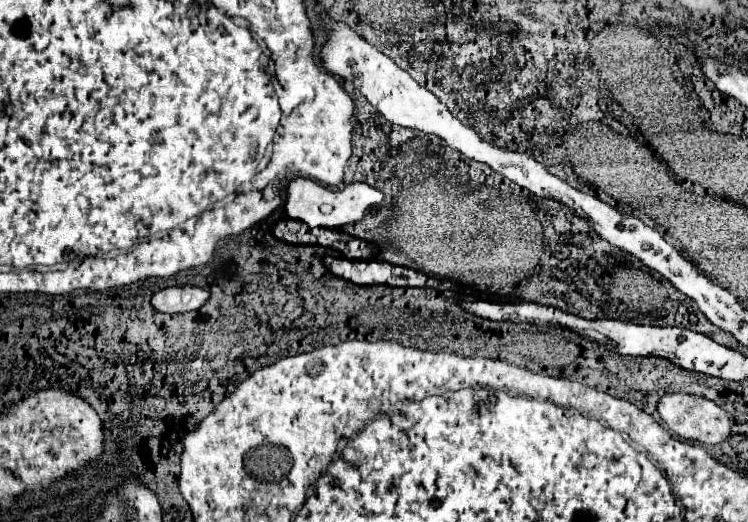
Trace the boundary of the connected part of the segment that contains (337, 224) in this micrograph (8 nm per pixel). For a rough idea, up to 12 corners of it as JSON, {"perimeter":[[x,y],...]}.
{"perimeter":[[365,182],[287,188],[287,216],[315,228],[359,222],[385,194]]}

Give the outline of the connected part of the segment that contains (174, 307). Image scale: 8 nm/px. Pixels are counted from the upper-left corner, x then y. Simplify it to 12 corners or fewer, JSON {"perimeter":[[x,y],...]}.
{"perimeter":[[195,286],[159,290],[151,304],[157,312],[199,310],[209,292]]}

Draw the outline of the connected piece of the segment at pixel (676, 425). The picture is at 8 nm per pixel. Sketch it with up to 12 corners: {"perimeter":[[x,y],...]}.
{"perimeter":[[665,394],[657,412],[685,440],[721,444],[727,412],[701,396]]}

